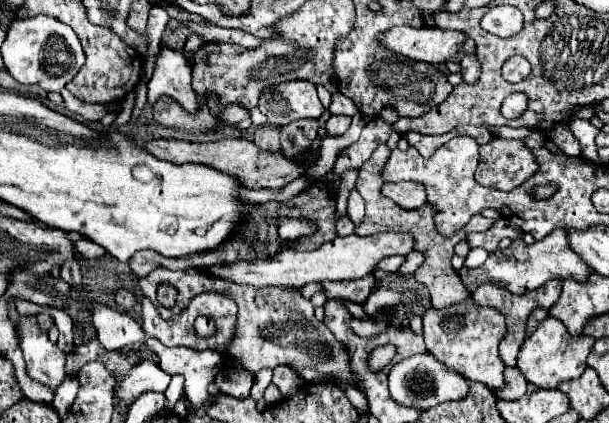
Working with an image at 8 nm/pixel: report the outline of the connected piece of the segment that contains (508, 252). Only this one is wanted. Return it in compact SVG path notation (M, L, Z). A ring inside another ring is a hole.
M557 229L557 231L549 233L549 237L545 237L541 241L535 241L533 245L527 245L525 241L517 239L517 241L511 243L511 247L507 247L503 251L489 253L487 261L481 267L477 267L477 269L463 267L459 271L463 283L469 291L475 291L483 283L499 283L501 287L505 287L507 291L517 293L517 295L533 291L537 287L545 285L553 277L561 277L561 279L575 277L577 281L585 281L585 277L589 273L591 273L589 265L569 247L567 233L563 229Z

